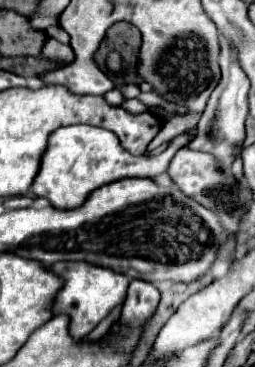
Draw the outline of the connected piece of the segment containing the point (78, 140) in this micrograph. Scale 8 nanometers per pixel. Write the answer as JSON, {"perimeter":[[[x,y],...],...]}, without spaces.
{"perimeter":[[[70,125],[54,131],[50,135],[50,145],[44,153],[42,167],[34,179],[32,191],[36,197],[46,197],[56,209],[76,209],[88,195],[106,183],[126,179],[126,177],[152,177],[150,173],[166,173],[174,153],[196,137],[197,128],[192,128],[178,135],[172,145],[158,155],[128,155],[120,145],[120,139],[112,131],[100,129],[94,125]]]}

